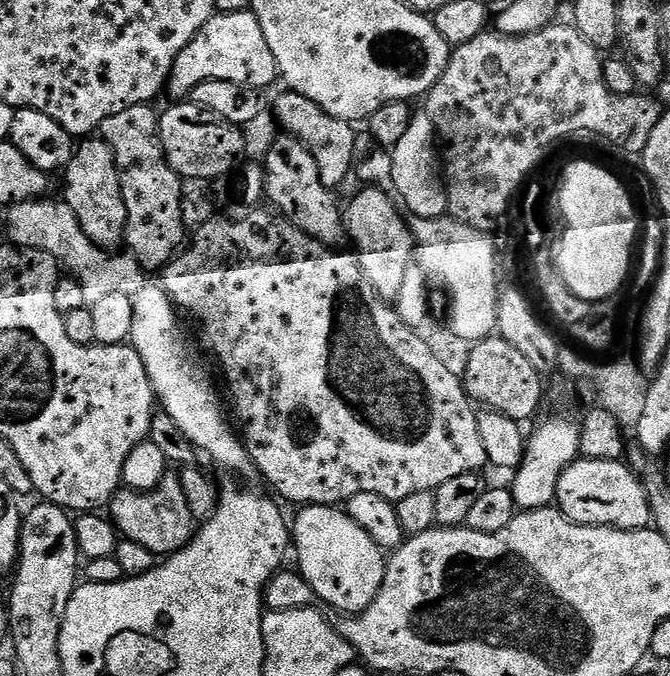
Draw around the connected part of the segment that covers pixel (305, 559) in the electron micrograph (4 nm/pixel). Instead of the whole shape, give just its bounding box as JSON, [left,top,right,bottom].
[290,504,386,614]

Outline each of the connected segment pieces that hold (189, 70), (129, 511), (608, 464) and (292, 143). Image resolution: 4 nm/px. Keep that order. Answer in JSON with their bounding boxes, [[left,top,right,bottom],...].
[[166,11,278,98],[106,474,194,558],[555,458,652,530],[262,134,345,246]]

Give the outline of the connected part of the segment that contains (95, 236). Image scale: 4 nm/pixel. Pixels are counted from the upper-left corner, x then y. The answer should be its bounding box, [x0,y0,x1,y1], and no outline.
[63,138,126,250]

